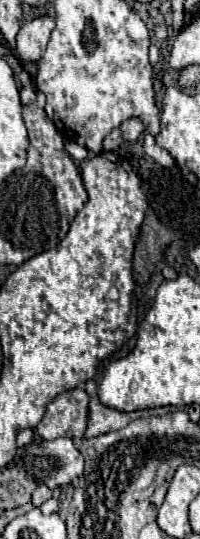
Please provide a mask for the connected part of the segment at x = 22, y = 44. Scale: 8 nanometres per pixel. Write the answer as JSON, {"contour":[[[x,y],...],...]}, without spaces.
{"contour":[[[38,17],[20,27],[16,37],[16,51],[22,61],[38,61],[46,51],[50,33],[54,29],[52,17]]]}

